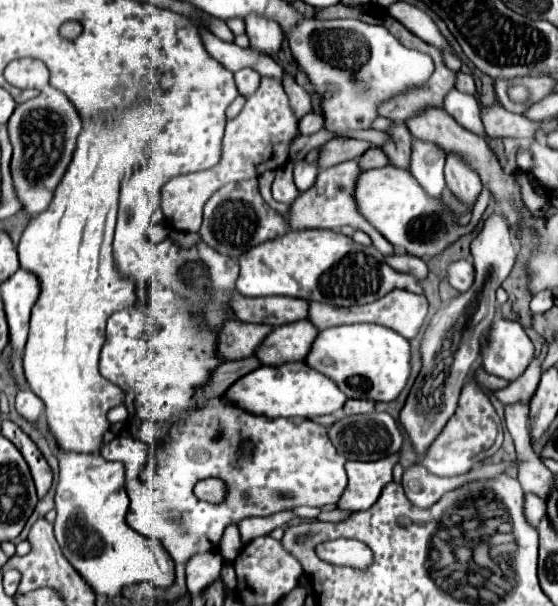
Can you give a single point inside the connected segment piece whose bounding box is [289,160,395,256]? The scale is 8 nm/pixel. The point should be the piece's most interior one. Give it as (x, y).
(330, 203)

